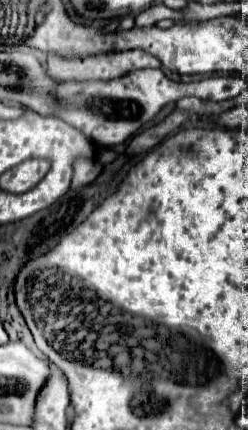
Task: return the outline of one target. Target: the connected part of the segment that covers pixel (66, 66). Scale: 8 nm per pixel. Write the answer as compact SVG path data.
M140 49L122 53L98 53L84 57L64 57L48 53L48 75L56 81L68 79L116 79L138 67L158 67L158 59Z

